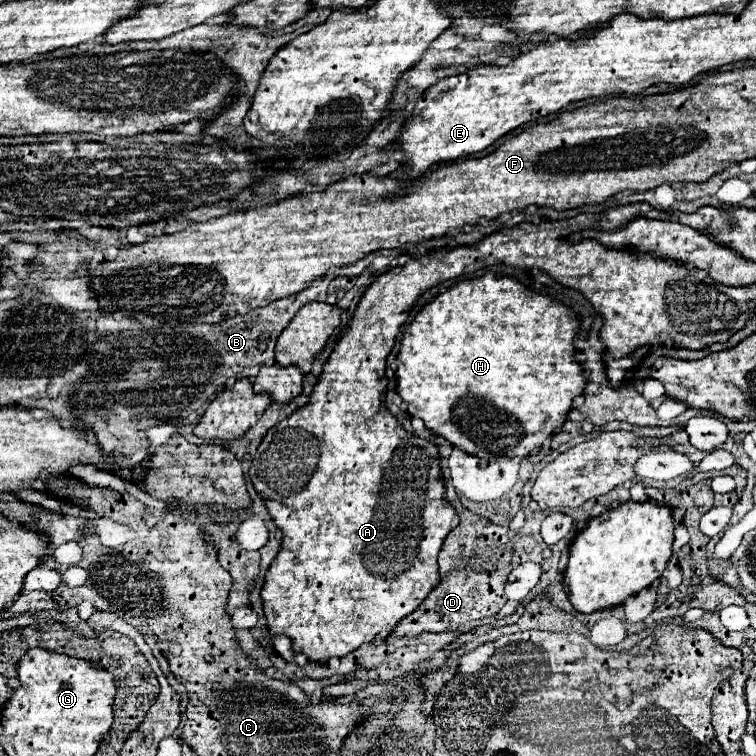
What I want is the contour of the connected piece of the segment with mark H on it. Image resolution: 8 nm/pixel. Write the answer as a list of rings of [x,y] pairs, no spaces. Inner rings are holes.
[[[486,273],[476,279],[460,281],[460,283],[452,285],[446,293],[438,295],[432,303],[428,303],[404,331],[404,337],[400,343],[400,353],[398,353],[400,365],[396,369],[398,395],[404,399],[410,417],[420,417],[430,431],[434,431],[436,435],[442,435],[454,447],[458,447],[466,453],[472,453],[472,455],[484,457],[484,459],[528,457],[530,453],[538,451],[542,447],[542,443],[564,425],[568,411],[572,411],[572,407],[574,407],[574,399],[584,393],[586,377],[584,377],[582,365],[576,361],[578,351],[574,347],[574,337],[578,335],[578,331],[580,331],[580,321],[570,307],[566,307],[560,301],[552,301],[546,295],[540,295],[536,291],[530,291],[514,277],[500,277],[494,273]]]

